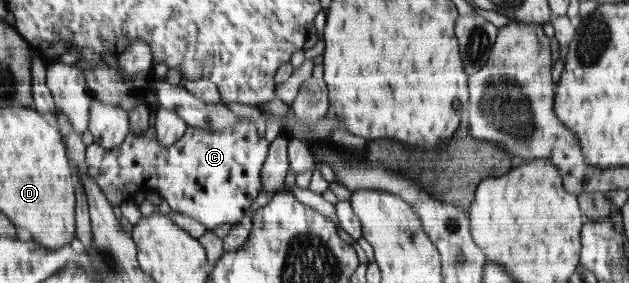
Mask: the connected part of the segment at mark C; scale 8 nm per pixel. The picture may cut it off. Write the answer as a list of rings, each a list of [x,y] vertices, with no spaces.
[[[246,119],[238,120],[234,127],[228,126],[216,131],[189,125],[183,137],[170,147],[164,147],[157,139],[156,128],[149,127],[141,136],[130,131],[126,139],[112,149],[96,143],[89,145],[88,175],[96,180],[96,185],[103,191],[108,203],[112,203],[112,207],[134,201],[135,194],[140,191],[153,191],[166,199],[174,212],[186,214],[212,231],[226,223],[245,223],[243,220],[247,219],[246,213],[262,193],[262,169],[271,153],[271,143],[272,139],[268,139],[264,131],[257,131],[254,123]]]

